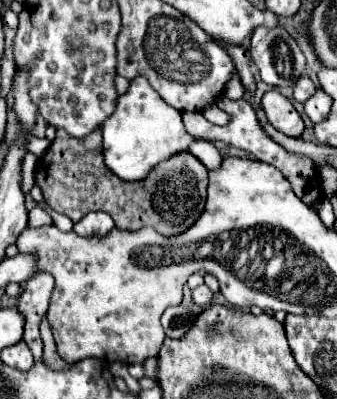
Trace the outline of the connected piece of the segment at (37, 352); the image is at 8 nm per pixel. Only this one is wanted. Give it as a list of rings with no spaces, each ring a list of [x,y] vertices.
[[[40,273],[32,277],[32,281],[28,281],[22,293],[16,297],[16,309],[20,309],[20,313],[26,319],[22,339],[30,347],[36,363],[42,359],[42,339],[38,333],[38,327],[40,327],[42,317],[46,315],[52,289],[54,289],[52,275]]]

